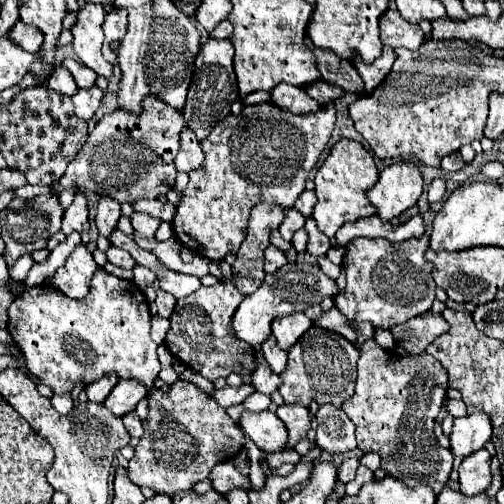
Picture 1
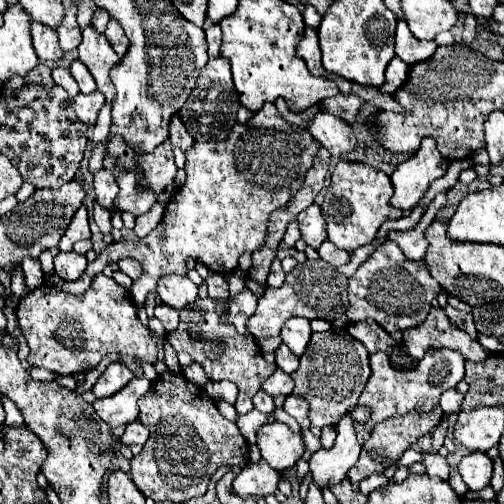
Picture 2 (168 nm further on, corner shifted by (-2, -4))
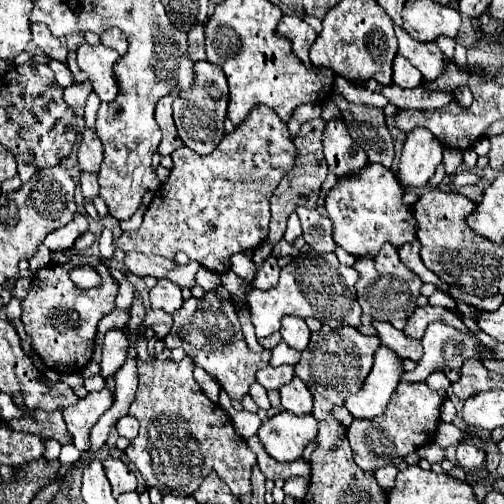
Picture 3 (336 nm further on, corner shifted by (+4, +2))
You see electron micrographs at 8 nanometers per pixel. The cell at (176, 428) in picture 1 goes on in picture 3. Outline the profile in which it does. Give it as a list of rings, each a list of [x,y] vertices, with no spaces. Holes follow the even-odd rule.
[[[186,356],[182,362],[138,360],[138,390],[128,414],[140,422],[138,436],[130,442],[126,458],[140,470],[142,478],[162,490],[162,494],[192,494],[204,476],[214,470],[236,496],[250,494],[250,472],[256,464],[246,440],[236,434],[228,414],[208,400],[192,378],[196,362]],[[156,376],[156,382],[154,382]]]

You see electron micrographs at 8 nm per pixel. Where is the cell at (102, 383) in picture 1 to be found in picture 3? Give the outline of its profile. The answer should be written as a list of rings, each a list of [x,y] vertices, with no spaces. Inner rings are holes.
[[[108,330],[104,336],[104,346],[102,346],[102,376],[108,378],[114,372],[118,372],[118,368],[122,368],[124,360],[126,360],[126,348],[128,348],[128,340],[124,330]]]

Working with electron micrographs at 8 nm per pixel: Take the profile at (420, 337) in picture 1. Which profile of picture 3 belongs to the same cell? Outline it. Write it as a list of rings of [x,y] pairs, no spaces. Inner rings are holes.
[[[424,306],[424,308],[416,308],[414,310],[414,314],[408,318],[408,322],[406,322],[406,328],[404,328],[404,334],[406,336],[410,336],[410,338],[416,338],[416,340],[420,340],[422,336],[424,336],[424,332],[426,332],[426,328],[428,328],[428,324],[432,324],[432,322],[446,322],[446,324],[450,324],[450,326],[454,326],[454,328],[458,328],[458,330],[462,330],[462,332],[470,332],[466,326],[464,326],[464,322],[452,312],[452,310],[446,310],[446,308],[440,308],[440,306]]]

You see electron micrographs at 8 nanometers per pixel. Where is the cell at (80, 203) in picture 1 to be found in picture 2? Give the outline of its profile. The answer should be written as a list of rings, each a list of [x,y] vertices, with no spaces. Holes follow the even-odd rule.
[[[80,206],[68,226],[68,230],[64,232],[62,240],[60,240],[60,250],[62,252],[70,252],[74,242],[78,240],[90,240],[90,228],[88,228],[88,212],[86,212],[86,206]]]

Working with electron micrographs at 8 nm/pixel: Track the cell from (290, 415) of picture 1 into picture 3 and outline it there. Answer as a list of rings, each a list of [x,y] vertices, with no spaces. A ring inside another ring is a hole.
[[[294,376],[294,380],[290,384],[280,388],[280,396],[282,396],[282,408],[284,410],[294,412],[298,416],[310,414],[314,400],[310,396],[310,390],[306,388],[306,384],[298,376]]]

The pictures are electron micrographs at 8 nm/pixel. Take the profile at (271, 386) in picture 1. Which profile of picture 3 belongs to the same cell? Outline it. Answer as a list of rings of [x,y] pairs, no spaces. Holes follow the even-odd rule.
[[[266,366],[266,368],[258,370],[256,378],[258,378],[258,382],[266,390],[270,390],[270,388],[276,388],[278,390],[278,388],[282,388],[284,384],[288,384],[294,378],[294,368],[292,366],[278,366],[278,368]]]

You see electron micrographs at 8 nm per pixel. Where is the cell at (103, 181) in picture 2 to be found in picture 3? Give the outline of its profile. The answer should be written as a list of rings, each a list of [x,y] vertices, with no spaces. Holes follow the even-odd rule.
[[[84,128],[78,148],[78,164],[86,172],[98,172],[100,162],[102,162],[102,142],[98,140],[94,128]]]

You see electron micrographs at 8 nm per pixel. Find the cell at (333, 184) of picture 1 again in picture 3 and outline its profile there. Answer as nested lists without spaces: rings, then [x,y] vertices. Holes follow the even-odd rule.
[[[368,164],[358,176],[338,180],[326,198],[328,218],[334,222],[334,242],[348,254],[362,258],[376,256],[386,242],[400,248],[414,240],[418,222],[414,220],[410,206],[402,202],[402,194],[404,190],[400,188],[394,172],[386,170],[382,164]]]

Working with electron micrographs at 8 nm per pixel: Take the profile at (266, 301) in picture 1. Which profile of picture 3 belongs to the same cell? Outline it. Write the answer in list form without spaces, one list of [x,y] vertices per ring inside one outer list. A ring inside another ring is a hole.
[[[308,250],[292,260],[286,268],[280,272],[280,282],[272,290],[248,290],[248,306],[250,306],[250,316],[252,324],[256,328],[256,336],[270,336],[272,332],[280,330],[280,320],[288,314],[298,316],[298,318],[316,318],[322,324],[328,326],[338,326],[338,324],[348,324],[358,328],[362,310],[356,300],[356,284],[358,272],[350,266],[344,266],[338,262],[336,254],[318,254],[314,250]]]

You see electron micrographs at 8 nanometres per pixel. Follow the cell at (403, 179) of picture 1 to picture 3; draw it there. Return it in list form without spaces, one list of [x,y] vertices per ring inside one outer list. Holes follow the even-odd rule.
[[[416,128],[408,134],[402,156],[398,180],[406,186],[426,186],[434,176],[436,166],[442,162],[444,146],[428,132],[428,128]]]

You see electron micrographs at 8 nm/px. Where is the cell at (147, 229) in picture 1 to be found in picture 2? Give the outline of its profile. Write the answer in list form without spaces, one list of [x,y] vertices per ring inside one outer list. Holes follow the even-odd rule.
[[[156,202],[156,204],[154,204],[154,208],[152,208],[150,212],[142,214],[140,218],[136,218],[134,234],[136,234],[138,238],[146,238],[146,236],[148,236],[148,234],[158,226],[158,222],[160,222],[162,214],[164,214],[164,206],[160,206],[160,204]]]

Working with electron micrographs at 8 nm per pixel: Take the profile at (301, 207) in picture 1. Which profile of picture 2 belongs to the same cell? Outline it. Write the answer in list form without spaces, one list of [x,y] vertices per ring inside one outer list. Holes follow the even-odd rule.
[[[318,204],[308,206],[306,210],[302,210],[298,214],[298,222],[300,222],[300,232],[302,232],[302,240],[312,246],[314,250],[320,248],[320,244],[326,240],[326,220],[320,212]]]

